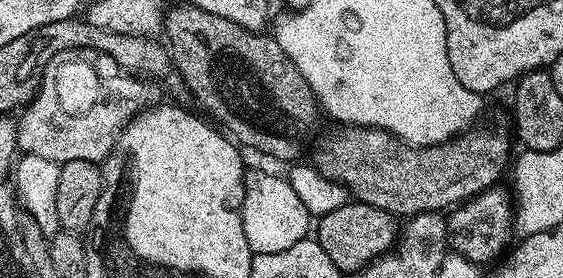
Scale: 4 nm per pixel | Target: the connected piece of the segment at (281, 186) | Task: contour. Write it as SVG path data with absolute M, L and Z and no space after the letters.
M247 170L244 181L244 201L242 202L242 224L244 225L244 237L248 241L251 252L254 255L264 253L284 253L296 245L296 241L307 238L309 229L312 227L312 216L308 209L304 209L304 204L300 202L300 196L292 189L289 178L273 175L270 171Z

